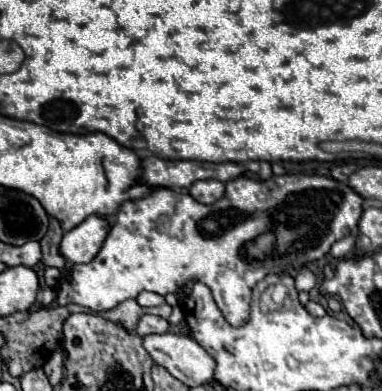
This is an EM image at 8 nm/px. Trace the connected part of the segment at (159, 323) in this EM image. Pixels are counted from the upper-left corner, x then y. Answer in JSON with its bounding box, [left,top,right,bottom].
[137,314,169,336]

